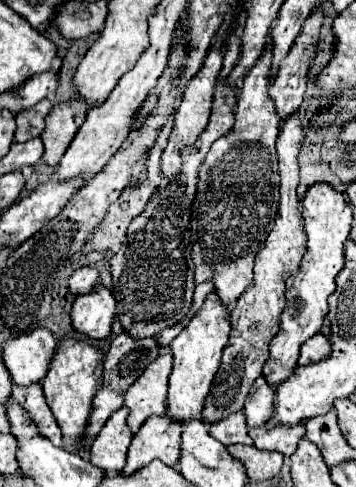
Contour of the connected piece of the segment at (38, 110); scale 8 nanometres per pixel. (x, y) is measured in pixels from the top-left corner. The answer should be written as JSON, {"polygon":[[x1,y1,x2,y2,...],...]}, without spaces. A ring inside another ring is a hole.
{"polygon":[[40,100,32,108,24,108,16,114,16,140,18,142,28,142,32,138,38,138,44,130,44,118,48,116,52,104,50,100]]}

